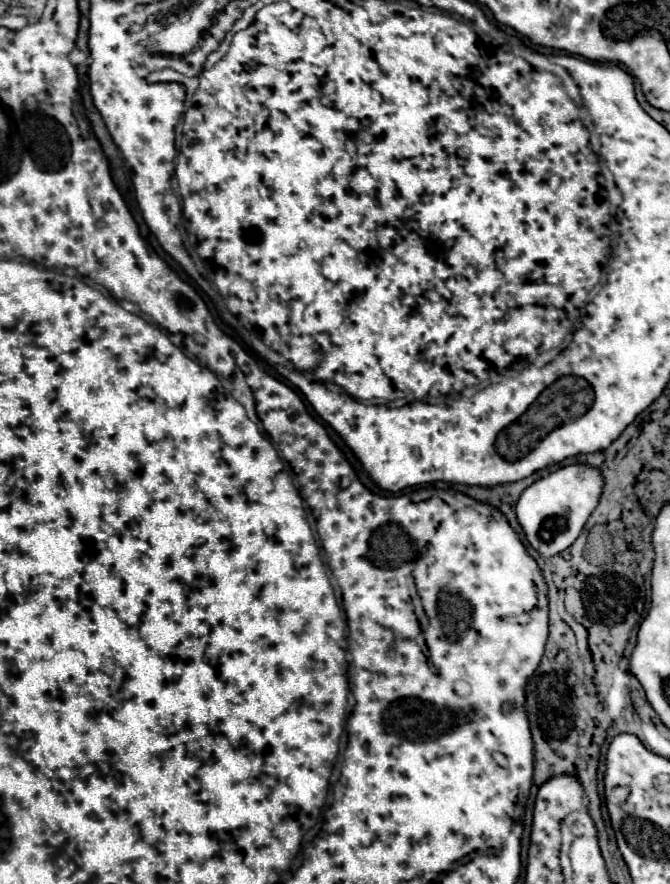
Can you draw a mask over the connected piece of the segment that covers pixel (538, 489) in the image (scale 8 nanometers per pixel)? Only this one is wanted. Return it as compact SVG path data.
M574 464L558 468L528 486L516 502L516 518L530 546L544 558L566 550L580 536L588 516L596 508L602 494L602 484L600 470L588 464Z

